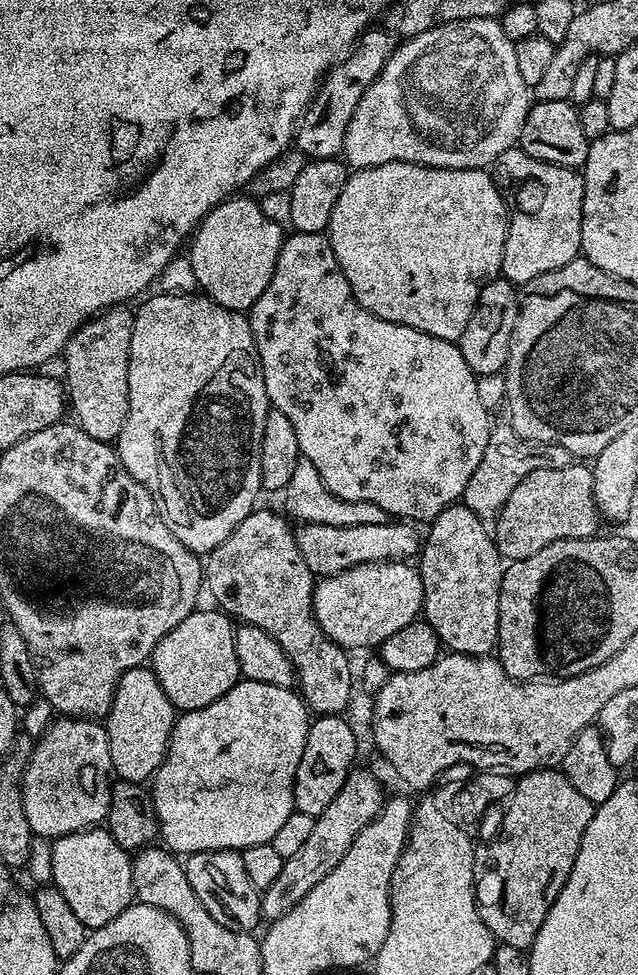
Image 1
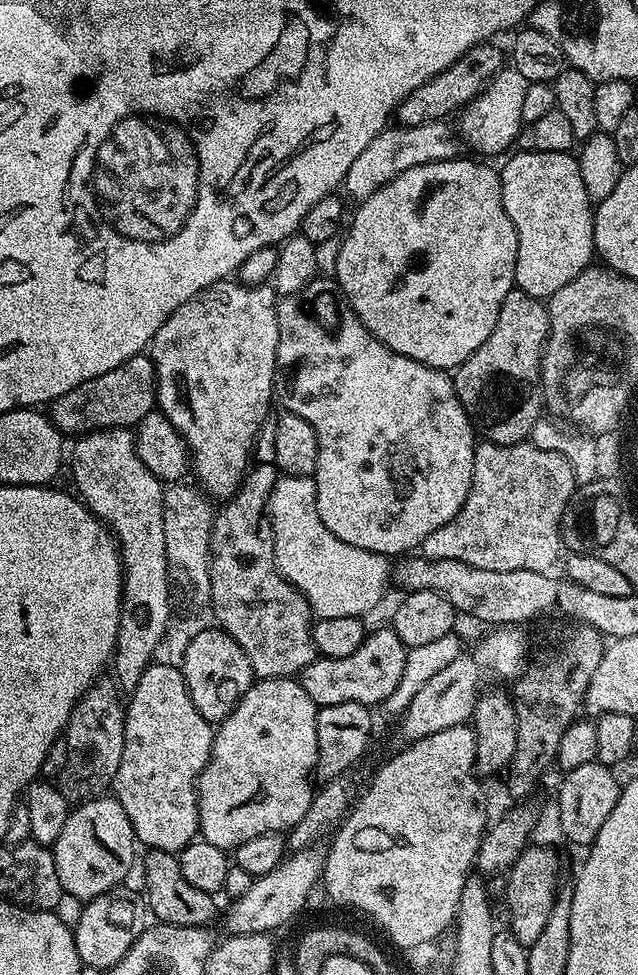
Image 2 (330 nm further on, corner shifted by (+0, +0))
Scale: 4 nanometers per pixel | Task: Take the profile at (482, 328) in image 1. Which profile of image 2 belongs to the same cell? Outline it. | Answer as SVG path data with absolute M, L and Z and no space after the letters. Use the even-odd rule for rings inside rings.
M513 286L502 302L502 310L498 310L498 322L494 322L490 338L486 338L451 377L456 397L469 417L475 418L475 427L487 443L523 444L542 419L545 406L540 386L540 358L547 343L545 301Z

